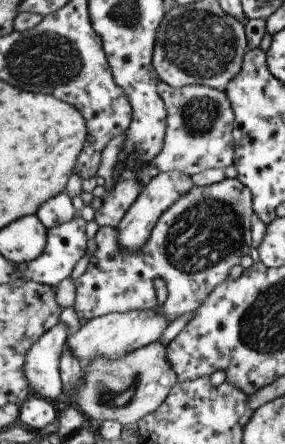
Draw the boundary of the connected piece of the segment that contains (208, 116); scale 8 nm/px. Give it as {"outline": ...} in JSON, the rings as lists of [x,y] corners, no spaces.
{"outline":[[[160,80],[156,90],[166,113],[162,148],[145,165],[139,162],[137,155],[131,155],[123,163],[123,167],[135,172],[141,186],[166,171],[180,171],[191,176],[208,168],[224,169],[233,164],[233,112],[225,93],[206,85],[172,88]]]}

